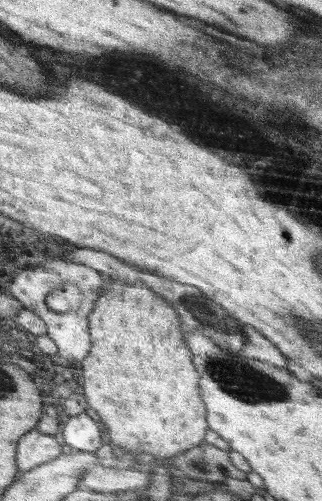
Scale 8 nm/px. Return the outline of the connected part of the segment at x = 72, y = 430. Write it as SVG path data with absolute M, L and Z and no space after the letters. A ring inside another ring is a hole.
M86 412L71 416L64 424L62 438L74 451L94 453L105 443L102 425Z

